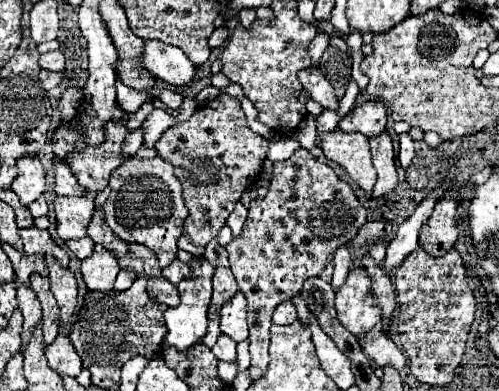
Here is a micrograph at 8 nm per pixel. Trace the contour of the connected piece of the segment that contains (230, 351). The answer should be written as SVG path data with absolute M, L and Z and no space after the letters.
M221 335L219 339L217 339L217 343L213 345L213 353L215 353L215 357L217 359L221 359L221 361L229 361L229 363L233 363L235 359L237 359L237 343L233 341L233 339L229 339L229 337L225 337L225 335Z

